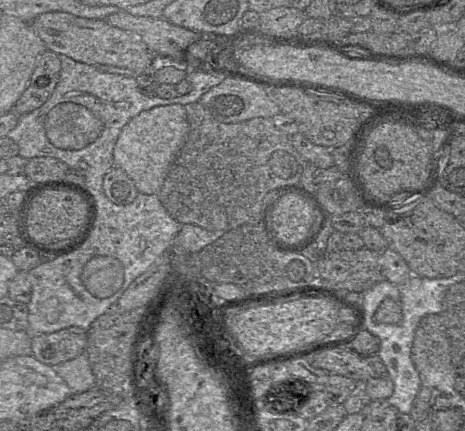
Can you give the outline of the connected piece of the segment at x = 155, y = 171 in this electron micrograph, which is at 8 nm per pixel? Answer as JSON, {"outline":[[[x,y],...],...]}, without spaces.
{"outline":[[[183,105],[154,107],[131,119],[114,147],[114,166],[123,169],[139,193],[158,195],[170,168],[187,140],[189,123]]]}

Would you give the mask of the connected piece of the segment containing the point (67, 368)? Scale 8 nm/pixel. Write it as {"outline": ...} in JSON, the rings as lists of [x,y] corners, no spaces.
{"outline":[[[85,352],[54,368],[69,386],[72,394],[82,393],[95,387],[95,376]]]}

